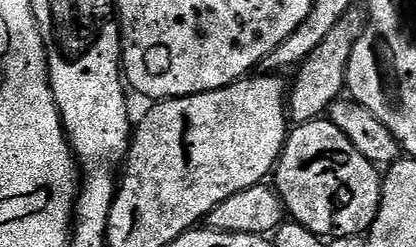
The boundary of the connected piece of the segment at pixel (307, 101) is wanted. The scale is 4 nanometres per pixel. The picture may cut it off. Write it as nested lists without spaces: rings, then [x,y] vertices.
[[[347,16],[324,36],[324,40],[316,47],[312,56],[304,59],[301,66],[297,67],[294,83],[288,86],[288,118],[291,123],[314,122],[329,111],[330,106],[338,98],[343,97],[346,90],[346,73],[348,60],[352,60],[354,39],[360,33],[360,22],[354,16]]]

